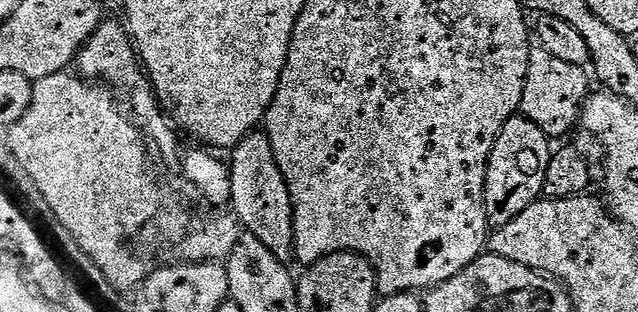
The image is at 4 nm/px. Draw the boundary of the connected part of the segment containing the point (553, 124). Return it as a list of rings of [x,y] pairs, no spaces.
[[[530,47],[527,82],[523,86],[520,115],[535,122],[535,126],[539,126],[545,136],[556,138],[567,135],[573,127],[578,127],[581,109],[591,95],[589,80],[591,81],[591,76],[585,68],[575,66],[571,62],[563,62],[563,58],[547,54],[543,47]]]

